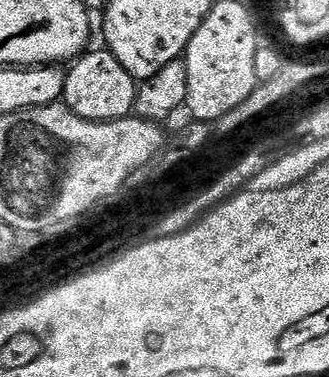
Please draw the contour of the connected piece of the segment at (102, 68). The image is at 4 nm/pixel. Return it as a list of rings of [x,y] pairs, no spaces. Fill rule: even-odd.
[[[106,48],[93,49],[84,52],[66,70],[62,104],[86,121],[120,121],[123,117],[132,116],[137,88],[135,78],[125,71],[125,67],[121,67],[121,63],[117,63]]]

